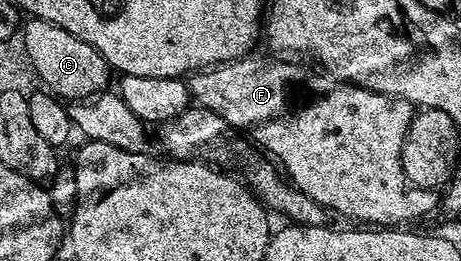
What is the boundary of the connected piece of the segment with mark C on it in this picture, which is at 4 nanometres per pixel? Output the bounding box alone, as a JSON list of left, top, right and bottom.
[22,19,113,103]

